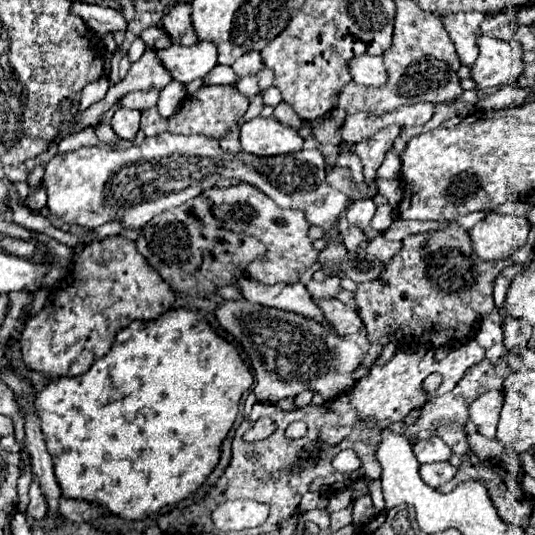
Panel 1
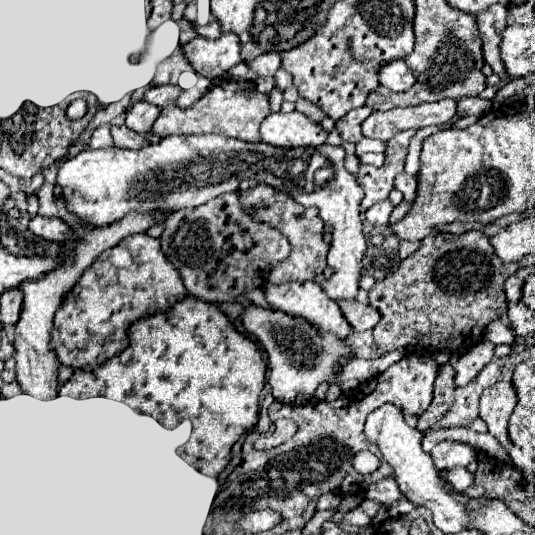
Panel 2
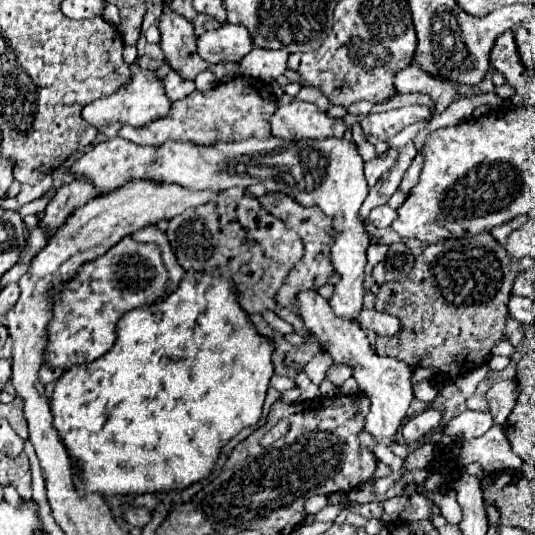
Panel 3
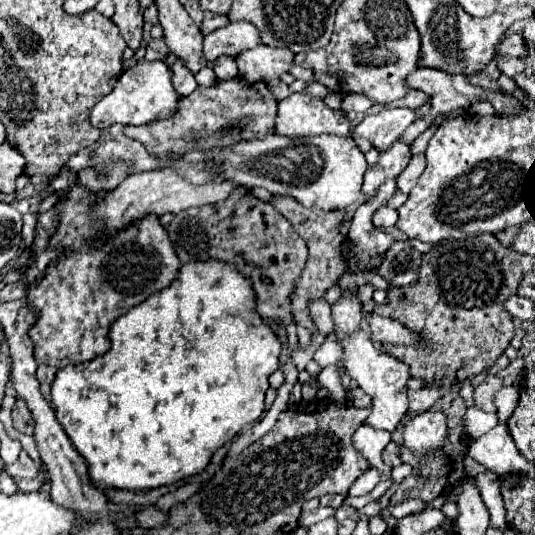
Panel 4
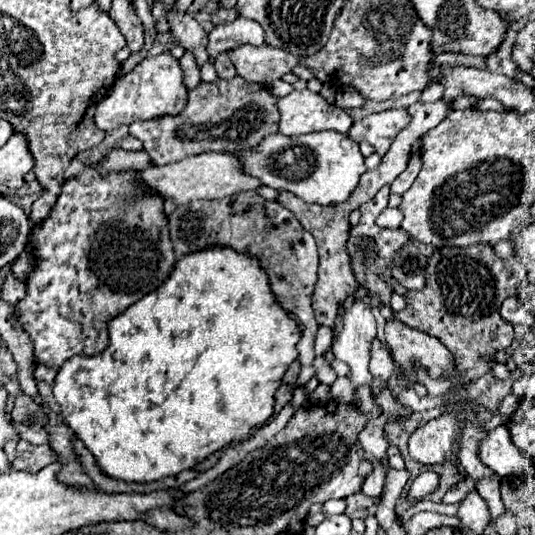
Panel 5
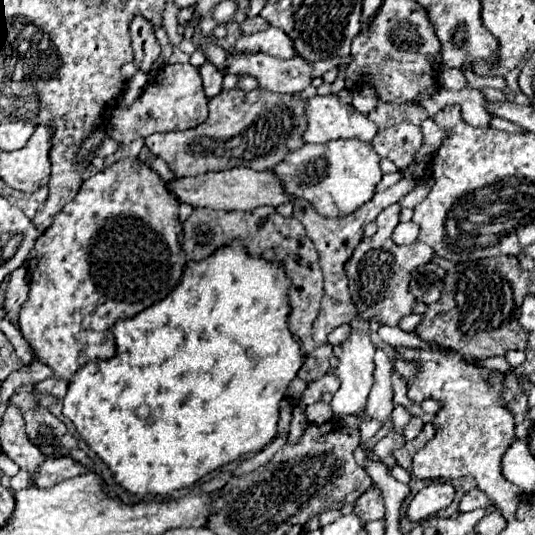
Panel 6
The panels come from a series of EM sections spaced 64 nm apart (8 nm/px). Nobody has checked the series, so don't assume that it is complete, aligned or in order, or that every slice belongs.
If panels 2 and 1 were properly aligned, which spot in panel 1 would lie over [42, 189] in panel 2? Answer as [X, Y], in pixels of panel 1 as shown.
[31, 184]

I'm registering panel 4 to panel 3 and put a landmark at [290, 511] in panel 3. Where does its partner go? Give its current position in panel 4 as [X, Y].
[290, 511]

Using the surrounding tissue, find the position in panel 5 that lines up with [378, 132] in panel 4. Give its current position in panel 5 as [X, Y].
[376, 133]

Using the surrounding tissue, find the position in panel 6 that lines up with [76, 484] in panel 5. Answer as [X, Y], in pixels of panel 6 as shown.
[88, 504]

